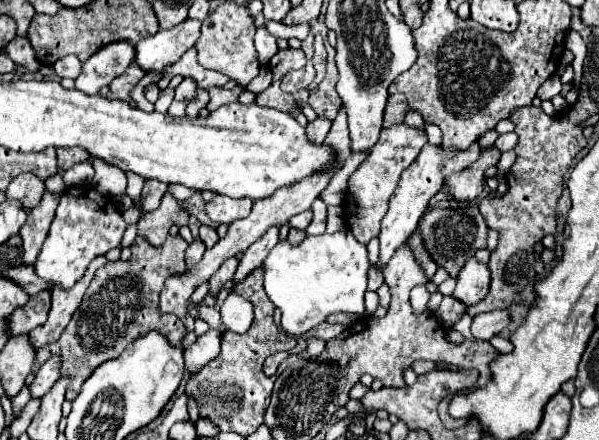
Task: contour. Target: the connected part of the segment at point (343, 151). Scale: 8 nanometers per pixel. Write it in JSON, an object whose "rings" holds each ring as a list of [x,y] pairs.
{"rings":[[[344,106],[340,108],[336,120],[332,122],[332,128],[330,128],[324,142],[328,142],[328,146],[332,146],[332,150],[336,150],[336,154],[340,154],[340,164],[344,164],[348,160],[348,156],[350,156],[350,138],[348,138]]]}

